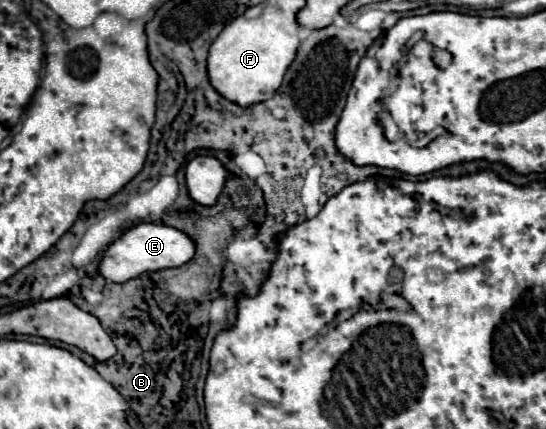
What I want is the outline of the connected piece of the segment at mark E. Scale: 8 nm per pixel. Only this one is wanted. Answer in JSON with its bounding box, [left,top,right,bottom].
[100,222,194,282]

